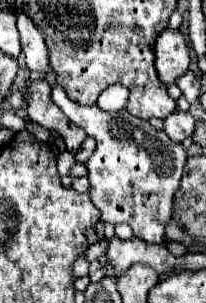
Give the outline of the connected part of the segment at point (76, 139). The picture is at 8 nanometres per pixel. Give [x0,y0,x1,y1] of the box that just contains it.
[26,81,86,151]

